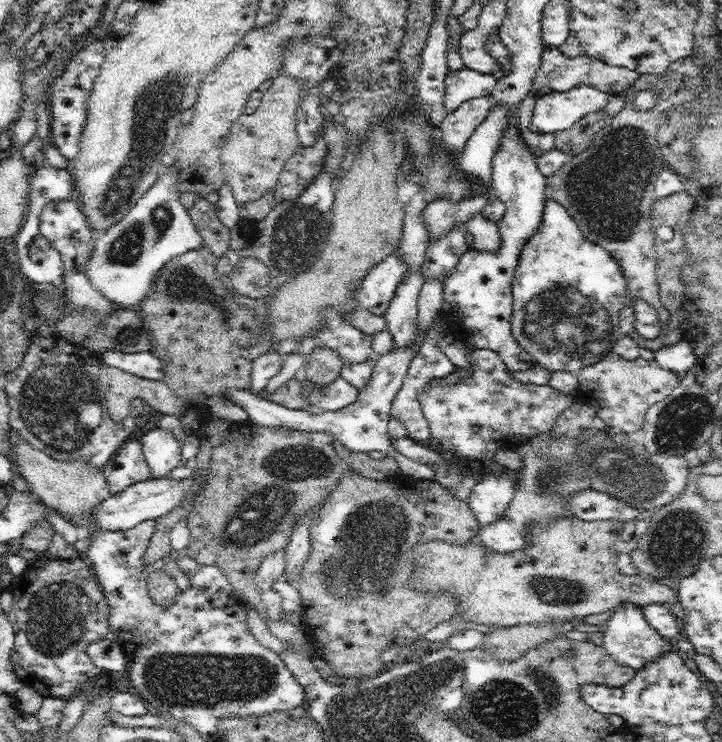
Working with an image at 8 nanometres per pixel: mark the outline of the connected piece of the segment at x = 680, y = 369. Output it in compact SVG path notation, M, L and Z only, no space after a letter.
M685 340L665 345L654 353L654 359L662 368L673 370L679 375L684 375L696 364L697 355Z

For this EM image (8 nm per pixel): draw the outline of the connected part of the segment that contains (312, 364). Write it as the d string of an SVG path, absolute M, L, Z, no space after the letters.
M317 345L306 358L308 359L306 380L314 386L332 384L336 378L340 377L344 360L335 350Z

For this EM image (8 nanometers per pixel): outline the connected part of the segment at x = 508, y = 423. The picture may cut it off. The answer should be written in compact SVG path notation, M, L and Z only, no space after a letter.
M472 349L471 357L469 371L455 368L459 378L455 385L428 383L419 394L430 427L431 445L440 453L446 451L465 463L480 465L498 450L516 451L532 436L552 430L558 416L576 400L574 394L562 394L548 384L536 386L512 378L500 355L493 350Z

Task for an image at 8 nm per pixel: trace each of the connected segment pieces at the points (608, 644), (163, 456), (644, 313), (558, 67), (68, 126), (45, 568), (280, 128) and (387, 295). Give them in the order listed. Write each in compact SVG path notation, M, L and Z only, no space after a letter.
M622 602L607 621L606 631L603 634L604 651L610 656L612 661L638 671L640 668L646 667L650 662L660 660L662 654L671 652L673 642L666 641L661 634L652 628L648 621L644 618L641 607L636 607L633 602Z
M154 427L141 437L141 442L152 478L166 477L178 466L183 444L178 442L172 432Z
M547 198L545 201L540 228L520 251L518 266L513 276L512 293L512 335L516 343L530 354L538 366L549 371L566 370L578 374L584 367L600 362L623 336L619 317L628 304L633 304L638 334L653 339L661 332L661 322L656 309L642 299L634 303L630 301L620 264L602 246L587 241L581 234L576 220L554 199Z
M547 46L542 53L541 67L534 77L531 90L538 96L554 91L564 92L575 86L587 84L588 86L595 86L596 90L614 95L629 89L636 82L638 75L639 73L634 70L622 66L610 66L607 62L592 58L586 53L571 58L564 55L559 47Z
M93 39L88 42L84 48L68 60L62 74L54 79L49 88L51 100L48 106L51 115L52 136L54 136L54 144L56 145L55 152L64 156L70 163L75 161L79 151L80 137L87 117L87 100L105 54L102 40Z
M54 531L51 543L45 550L47 563L44 561L40 567L28 566L22 575L22 586L16 590L9 590L13 596L13 605L7 614L14 627L15 644L10 658L12 669L23 685L37 688L44 697L69 698L82 692L82 687L98 678L101 671L88 657L87 648L90 644L107 638L108 603L103 591L92 577L90 567L82 561L82 556L74 550L58 531Z
M279 71L273 83L263 92L260 104L253 113L242 113L233 123L221 148L221 164L226 184L231 186L240 208L259 200L278 183L284 166L301 145L296 132L296 113L303 95L303 80Z
M396 251L376 266L368 270L362 278L360 290L354 292L353 300L357 307L368 310L374 315L386 315L400 282L408 274L408 263L404 257L398 257Z

